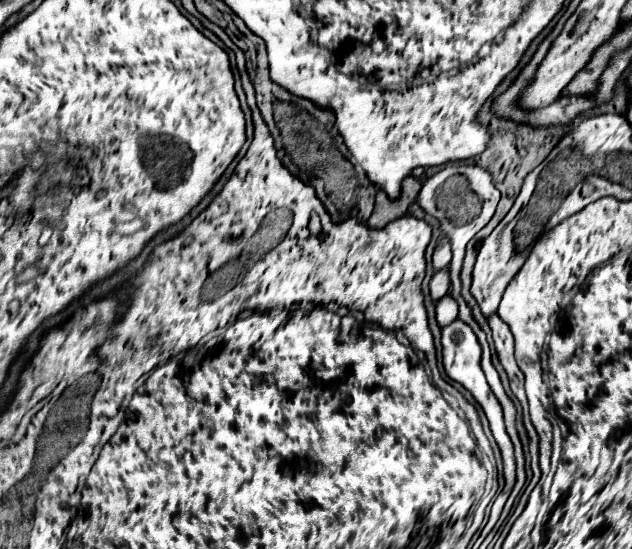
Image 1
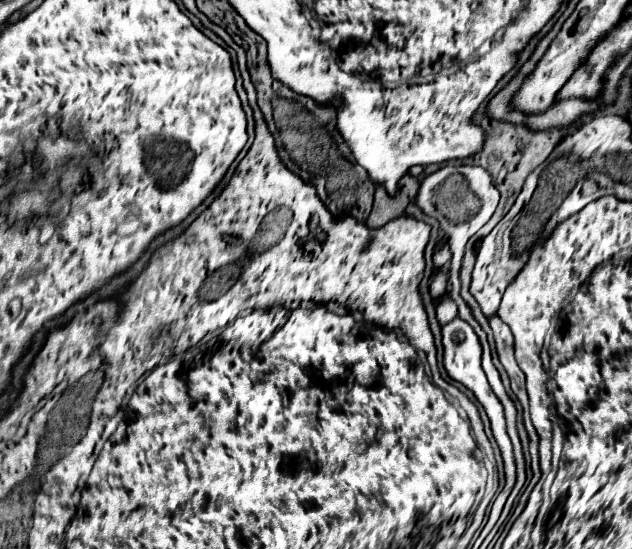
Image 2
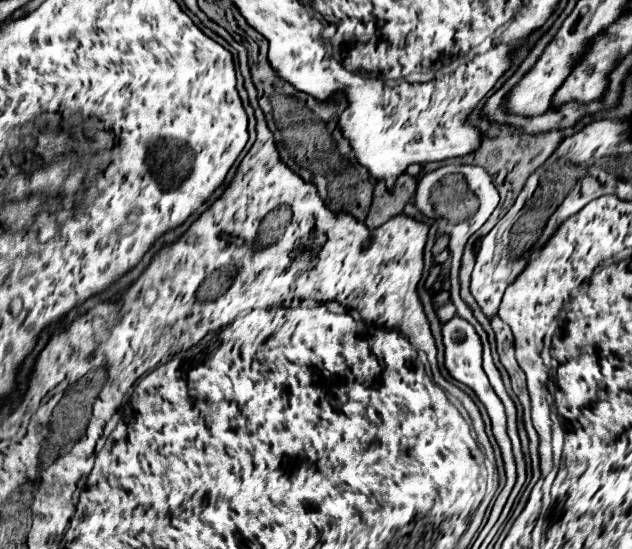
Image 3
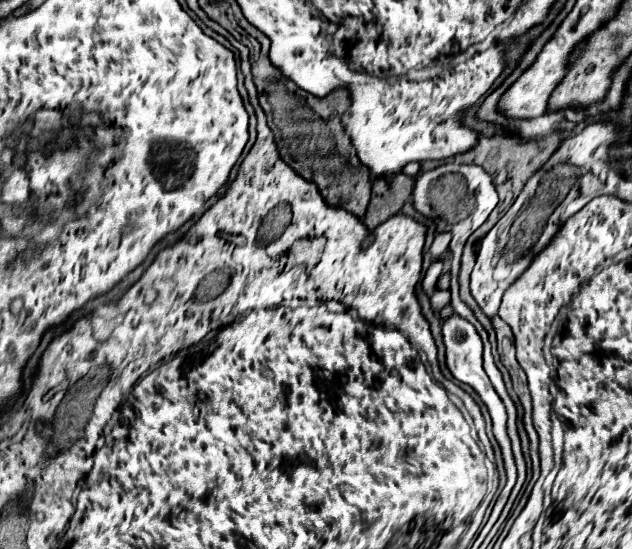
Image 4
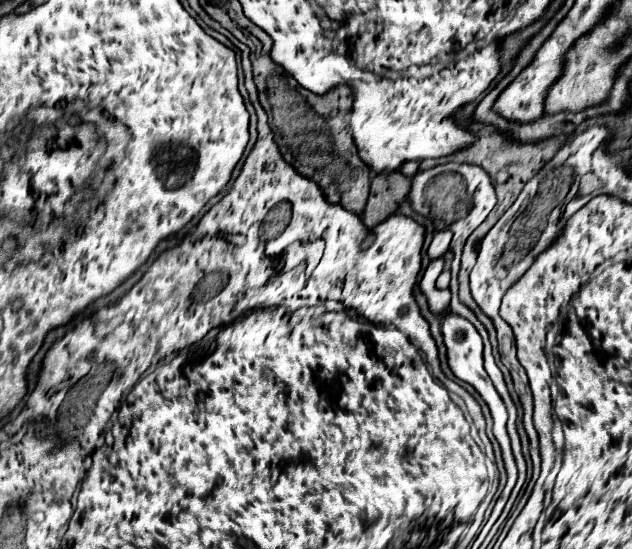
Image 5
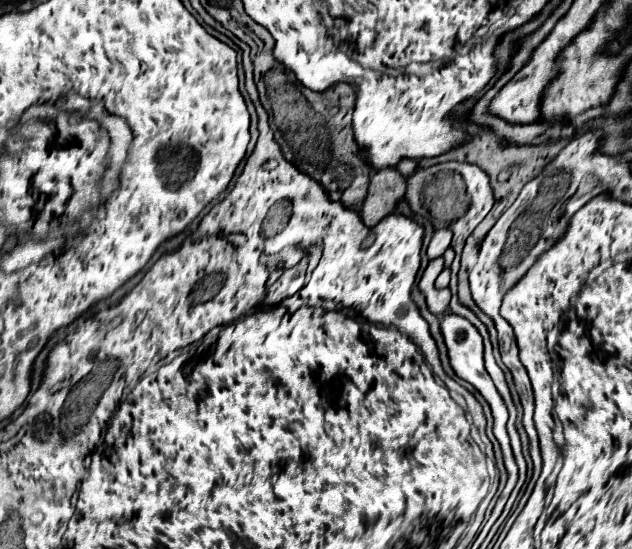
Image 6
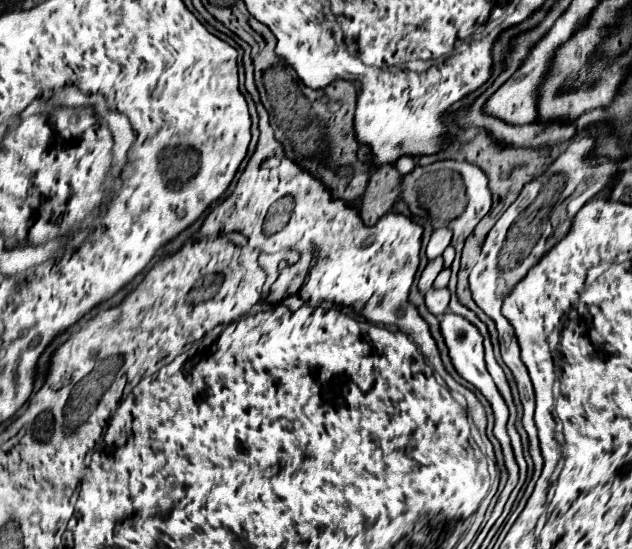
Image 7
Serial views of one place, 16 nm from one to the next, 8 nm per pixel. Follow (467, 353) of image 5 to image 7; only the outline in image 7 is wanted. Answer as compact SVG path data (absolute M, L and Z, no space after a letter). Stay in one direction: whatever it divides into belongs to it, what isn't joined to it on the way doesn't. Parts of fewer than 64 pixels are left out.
M446 312L446 314L442 316L442 320L440 320L440 330L442 330L442 336L444 336L444 340L446 340L446 346L448 346L452 364L454 364L454 368L458 370L458 374L460 374L464 380L468 380L470 384L474 384L474 386L476 386L476 388L490 400L490 404L492 404L492 408L494 408L494 418L496 418L496 424L494 424L494 436L498 438L498 442L500 442L500 446L502 446L504 462L506 462L506 468L508 468L508 474L510 474L510 476L508 476L508 482L506 482L506 488L504 488L504 492L500 494L500 498L498 498L498 502L496 502L496 506L494 506L494 510L492 510L492 516L498 518L498 516L502 514L502 510L504 510L504 504L506 504L510 492L512 492L514 486L518 484L518 464L516 464L514 450L512 450L512 446L510 446L510 438L508 438L508 432L506 432L508 406L504 404L504 398L500 396L496 384L492 384L492 378L488 376L488 370L486 370L486 364L484 364L482 334L478 332L478 328L476 328L472 322L464 320L462 316L456 316L456 314L452 314L452 312Z

